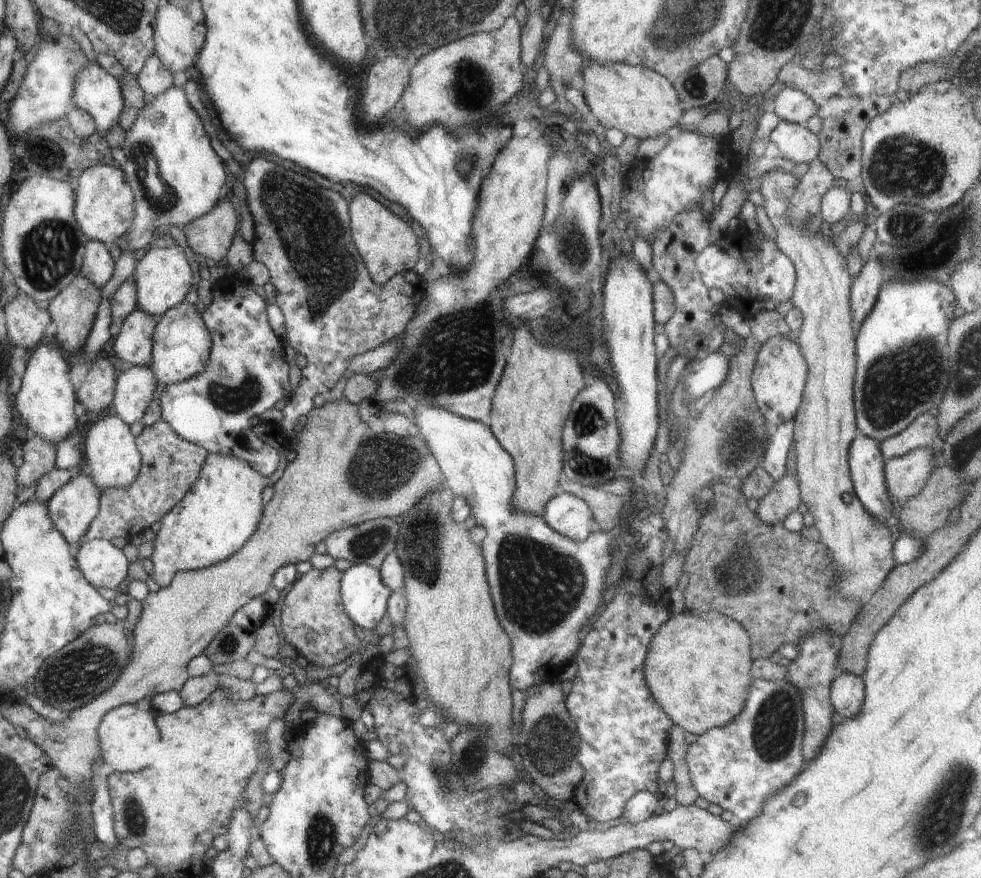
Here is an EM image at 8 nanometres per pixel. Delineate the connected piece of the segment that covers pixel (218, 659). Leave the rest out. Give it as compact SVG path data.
M229 622L210 641L210 644L204 649L203 654L213 664L228 664L244 660L254 646L255 638L253 634Z

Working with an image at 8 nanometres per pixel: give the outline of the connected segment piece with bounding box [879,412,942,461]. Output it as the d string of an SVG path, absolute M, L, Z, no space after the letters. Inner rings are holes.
M929 412L922 413L902 432L883 440L879 445L879 449L882 451L883 459L887 461L916 449L930 447L936 436L942 436L937 425L936 416Z

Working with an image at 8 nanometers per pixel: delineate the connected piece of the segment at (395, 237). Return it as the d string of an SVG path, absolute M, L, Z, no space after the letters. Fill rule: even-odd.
M366 193L354 196L350 202L351 236L372 280L386 284L396 273L413 270L418 257L418 238L406 220L394 216L388 208Z

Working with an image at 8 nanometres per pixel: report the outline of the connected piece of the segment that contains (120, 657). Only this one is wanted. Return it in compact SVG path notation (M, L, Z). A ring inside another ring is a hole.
M119 620L98 624L55 652L36 675L35 695L44 704L71 713L106 694L118 682L132 656L131 641L124 635L123 628L124 623Z

